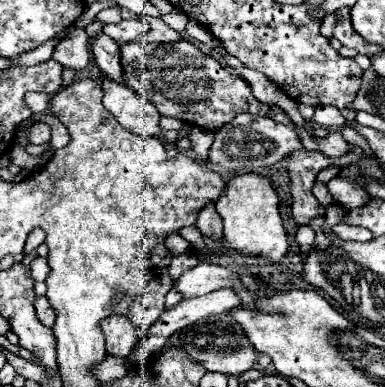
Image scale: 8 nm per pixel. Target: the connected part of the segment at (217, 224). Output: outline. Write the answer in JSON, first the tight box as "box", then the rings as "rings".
{"box":[196,204,222,238],"rings":[[[208,204],[206,210],[198,212],[198,222],[196,226],[200,228],[202,236],[214,236],[214,238],[222,238],[222,220],[220,214],[214,210],[212,204]]]}

